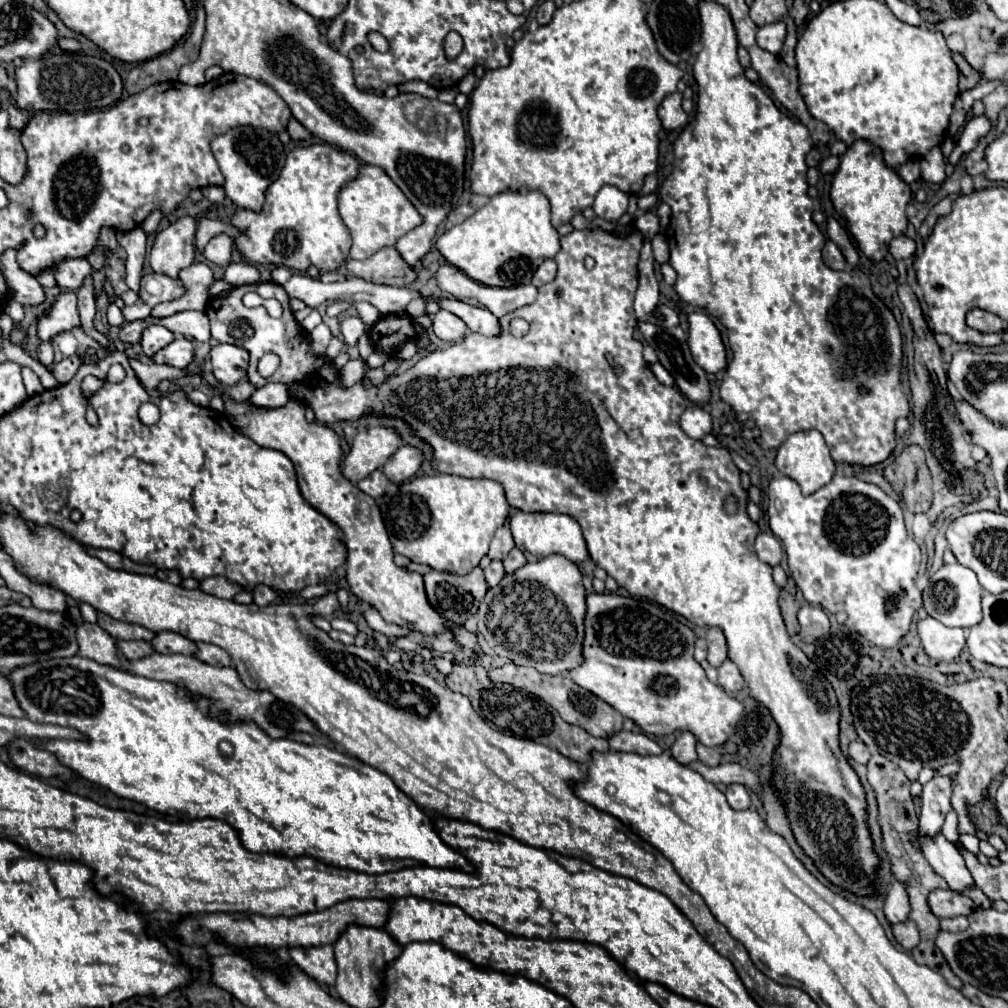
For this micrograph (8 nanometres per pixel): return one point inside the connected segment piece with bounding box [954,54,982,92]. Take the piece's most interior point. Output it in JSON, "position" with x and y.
{"position":[969,77]}

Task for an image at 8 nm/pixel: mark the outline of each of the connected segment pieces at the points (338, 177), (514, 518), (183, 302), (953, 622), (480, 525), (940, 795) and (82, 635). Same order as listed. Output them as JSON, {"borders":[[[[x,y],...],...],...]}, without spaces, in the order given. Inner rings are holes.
{"borders":[[[[330,144],[296,146],[288,152],[280,178],[266,190],[262,212],[238,210],[230,222],[240,230],[236,248],[252,264],[274,264],[306,270],[310,264],[320,270],[336,270],[348,260],[352,246],[350,232],[338,214],[338,192],[358,176],[362,162],[356,156]]],[[[516,510],[510,516],[510,530],[512,530],[516,546],[524,552],[528,562],[538,562],[550,554],[562,554],[564,558],[568,558],[570,562],[576,562],[576,564],[590,558],[580,524],[566,514],[550,514],[550,512],[526,514],[522,510]]],[[[196,262],[184,268],[184,272],[180,272],[180,282],[184,284],[184,290],[186,290],[184,296],[158,304],[152,310],[154,318],[166,318],[166,316],[172,316],[184,310],[204,310],[206,308],[208,290],[214,284],[212,270],[204,262]]],[[[944,564],[936,574],[930,576],[930,584],[924,590],[924,610],[944,626],[970,628],[982,620],[980,594],[982,588],[970,568],[964,568],[962,564]]],[[[434,474],[434,476],[416,476],[400,486],[396,490],[382,496],[382,518],[386,524],[386,530],[390,534],[390,542],[394,546],[394,552],[410,558],[412,562],[428,564],[434,570],[450,572],[450,574],[468,574],[472,572],[482,556],[488,552],[490,540],[510,514],[510,506],[504,496],[504,488],[494,480],[472,480],[462,476],[450,476],[450,474]]],[[[936,776],[924,784],[920,798],[920,834],[934,838],[940,834],[946,814],[952,810],[952,776]]],[[[82,622],[76,626],[76,640],[78,640],[78,656],[90,658],[98,664],[106,664],[118,668],[118,648],[116,640],[104,632],[98,624]]]]}

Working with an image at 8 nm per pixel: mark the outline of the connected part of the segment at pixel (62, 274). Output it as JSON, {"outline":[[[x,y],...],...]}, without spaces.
{"outline":[[[84,258],[64,260],[62,264],[54,266],[54,276],[62,290],[78,290],[88,274],[92,274],[92,268]]]}

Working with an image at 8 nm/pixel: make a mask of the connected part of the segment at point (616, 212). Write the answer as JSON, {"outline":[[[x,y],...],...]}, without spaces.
{"outline":[[[604,186],[594,202],[594,212],[598,218],[608,222],[618,222],[628,208],[628,194],[620,192],[616,186]]]}

